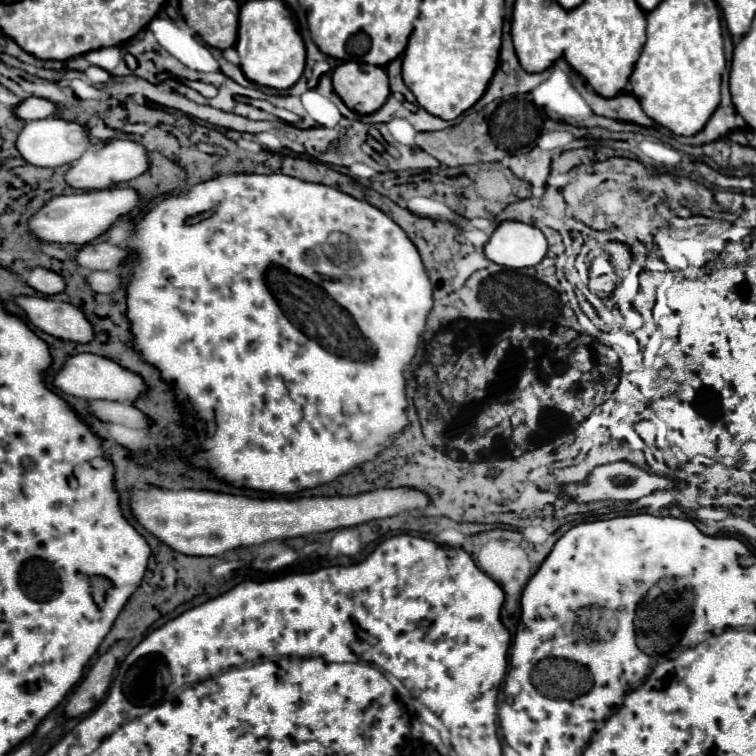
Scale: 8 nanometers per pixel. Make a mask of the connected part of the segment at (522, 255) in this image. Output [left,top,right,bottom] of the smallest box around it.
[484,220,548,268]

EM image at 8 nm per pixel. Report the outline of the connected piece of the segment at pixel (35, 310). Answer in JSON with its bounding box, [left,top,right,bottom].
[16,296,94,344]

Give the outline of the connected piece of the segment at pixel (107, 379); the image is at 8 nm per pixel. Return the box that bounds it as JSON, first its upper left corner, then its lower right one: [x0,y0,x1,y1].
[54,354,142,404]

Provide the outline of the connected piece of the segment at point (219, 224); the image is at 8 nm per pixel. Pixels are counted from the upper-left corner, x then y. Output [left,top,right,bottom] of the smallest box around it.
[128,174,432,494]

